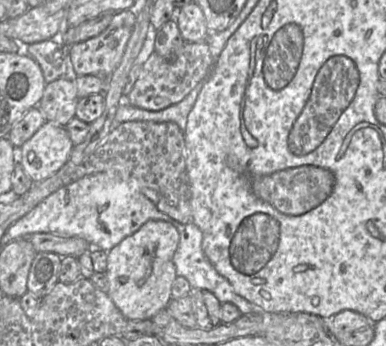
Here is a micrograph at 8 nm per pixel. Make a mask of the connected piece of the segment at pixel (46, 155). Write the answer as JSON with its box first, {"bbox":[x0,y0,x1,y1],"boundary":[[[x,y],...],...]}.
{"bbox":[21,121,73,182],"boundary":[[[46,121],[21,146],[21,165],[33,182],[41,182],[68,161],[73,147],[66,127]]]}

